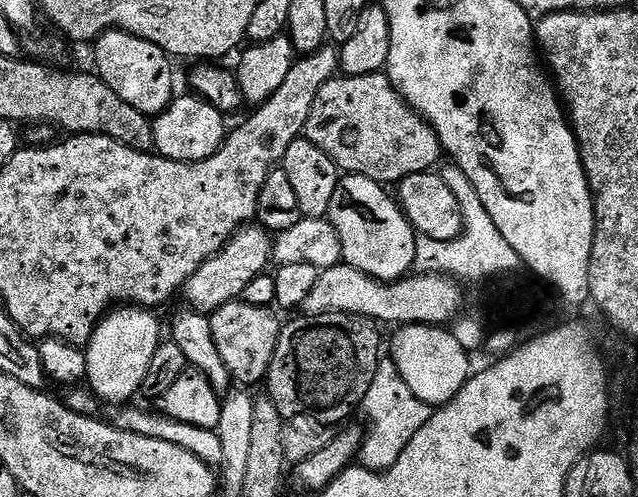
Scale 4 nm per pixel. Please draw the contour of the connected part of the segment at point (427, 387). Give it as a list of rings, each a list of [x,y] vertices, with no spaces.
[[[404,324],[391,340],[390,359],[395,361],[399,376],[407,383],[407,391],[416,398],[429,398],[430,403],[442,406],[451,401],[464,388],[473,375],[472,357],[457,342],[454,331],[434,324]]]

